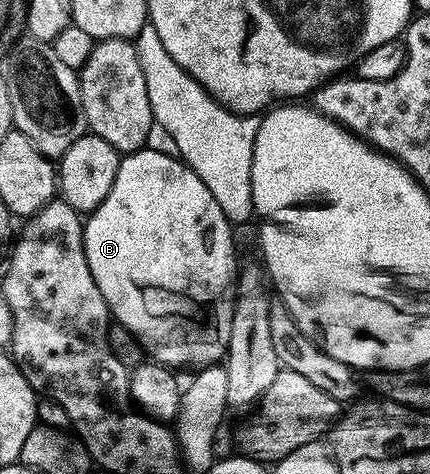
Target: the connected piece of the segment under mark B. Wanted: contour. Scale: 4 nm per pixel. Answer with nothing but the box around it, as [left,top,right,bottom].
[83,147,238,370]

